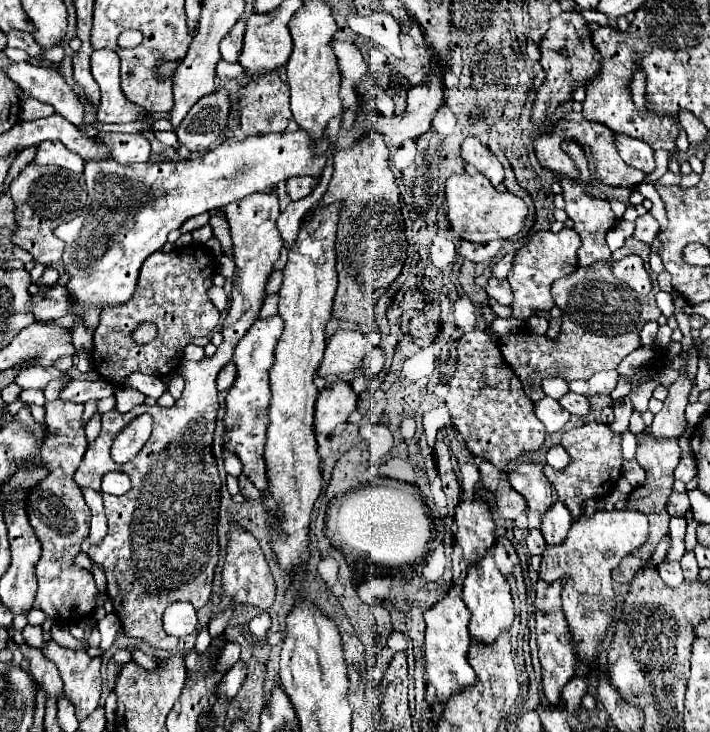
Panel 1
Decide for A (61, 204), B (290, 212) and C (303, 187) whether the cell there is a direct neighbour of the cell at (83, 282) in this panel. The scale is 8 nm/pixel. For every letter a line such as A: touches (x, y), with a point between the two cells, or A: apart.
A: touches (71, 219)
B: touches (324, 166)
C: touches (303, 175)

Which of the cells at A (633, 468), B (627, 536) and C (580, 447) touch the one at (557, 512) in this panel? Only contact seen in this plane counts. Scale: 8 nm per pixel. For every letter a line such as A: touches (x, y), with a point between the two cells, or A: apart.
A: apart
B: touches (564, 538)
C: touches (566, 507)

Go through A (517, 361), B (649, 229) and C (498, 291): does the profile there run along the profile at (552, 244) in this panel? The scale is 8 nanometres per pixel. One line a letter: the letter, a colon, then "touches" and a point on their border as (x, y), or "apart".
A: touches (556, 280)
B: apart
C: touches (511, 290)

